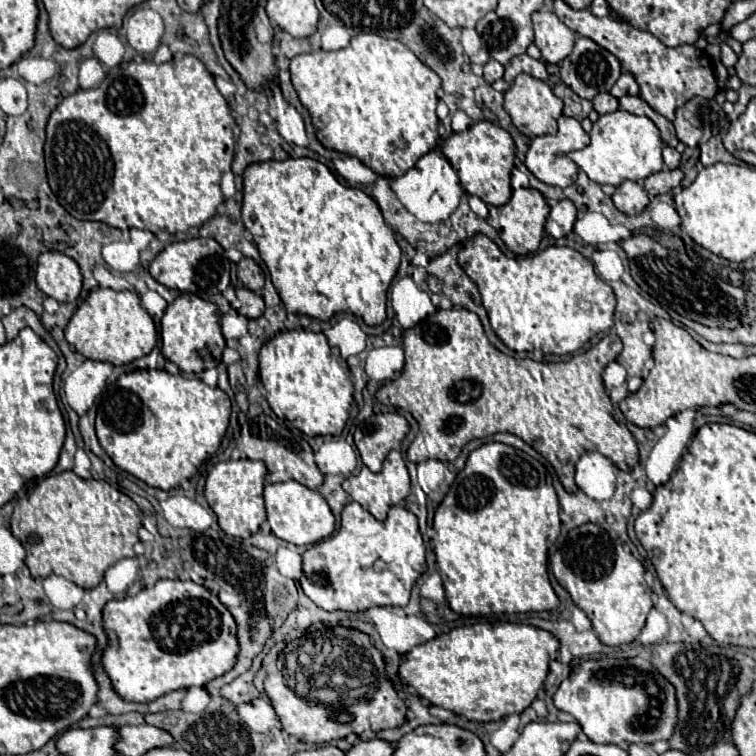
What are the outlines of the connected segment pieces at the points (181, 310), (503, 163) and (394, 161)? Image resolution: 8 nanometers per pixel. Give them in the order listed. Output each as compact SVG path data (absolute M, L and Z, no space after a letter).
M180 294L172 304L168 304L160 320L162 354L166 360L176 364L182 372L204 372L216 368L222 360L226 348L224 336L220 332L220 310L216 304L202 300L196 294Z
M474 122L466 132L452 134L442 148L452 168L460 176L462 188L492 206L502 206L512 196L510 172L514 168L514 140L512 136L492 122Z
M358 34L346 48L338 52L318 50L310 54L298 54L290 62L290 74L302 106L312 116L320 144L324 148L358 158L378 176L402 176L412 168L412 164L416 164L420 156L434 150L438 142L440 120L436 116L436 102L440 78L400 40L388 40L378 34Z

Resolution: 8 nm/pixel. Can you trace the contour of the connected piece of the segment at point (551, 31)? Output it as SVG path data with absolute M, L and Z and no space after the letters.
M550 10L534 12L532 24L534 24L534 34L536 34L534 44L540 48L544 62L558 64L572 52L576 32L564 26L554 12Z

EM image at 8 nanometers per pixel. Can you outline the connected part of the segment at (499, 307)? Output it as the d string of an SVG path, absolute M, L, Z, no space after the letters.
M474 236L472 240L464 240L460 244L458 262L462 270L478 284L482 304L488 312L494 332L514 352L542 350L544 354L570 354L582 348L594 334L608 330L614 324L616 298L612 288L598 278L588 258L568 246L548 246L546 250L524 258L508 258L486 236Z

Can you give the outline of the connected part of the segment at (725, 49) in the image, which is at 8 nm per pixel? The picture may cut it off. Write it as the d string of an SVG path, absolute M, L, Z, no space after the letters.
M720 44L720 60L722 60L722 64L724 64L726 68L730 68L730 66L736 64L738 56L734 54L734 50L732 50L728 44Z

